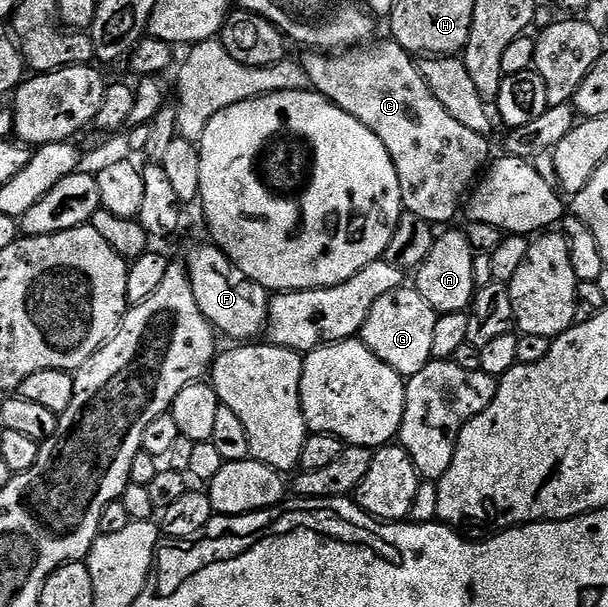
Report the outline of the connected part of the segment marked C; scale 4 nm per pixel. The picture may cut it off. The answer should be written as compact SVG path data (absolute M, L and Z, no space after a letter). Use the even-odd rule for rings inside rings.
M378 39L373 43L363 43L353 49L341 51L306 51L300 57L300 64L308 75L309 88L313 92L328 98L336 107L348 111L348 115L364 123L364 127L368 127L368 131L372 131L372 135L376 135L376 139L384 143L384 151L388 151L396 167L401 208L412 215L420 215L420 219L435 227L442 227L450 223L445 221L452 220L458 211L460 213L464 198L487 168L491 160L490 145L483 134L464 127L464 123L452 119L452 115L444 111L444 106L432 95L419 62L412 54L394 40L385 40Z

